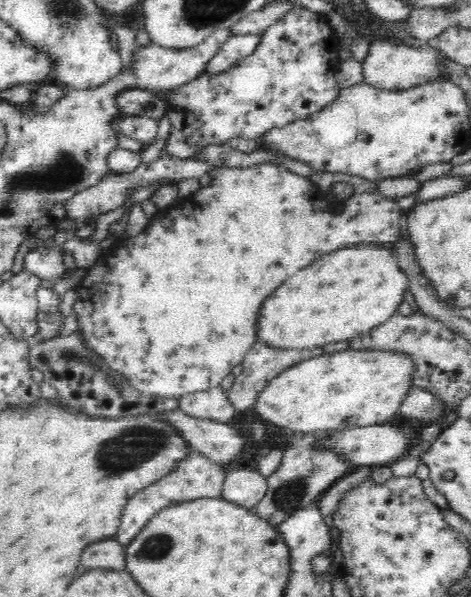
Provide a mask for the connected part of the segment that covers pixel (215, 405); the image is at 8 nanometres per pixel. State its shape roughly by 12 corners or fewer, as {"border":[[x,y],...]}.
{"border":[[221,386],[183,395],[178,409],[226,424],[236,412]]}

